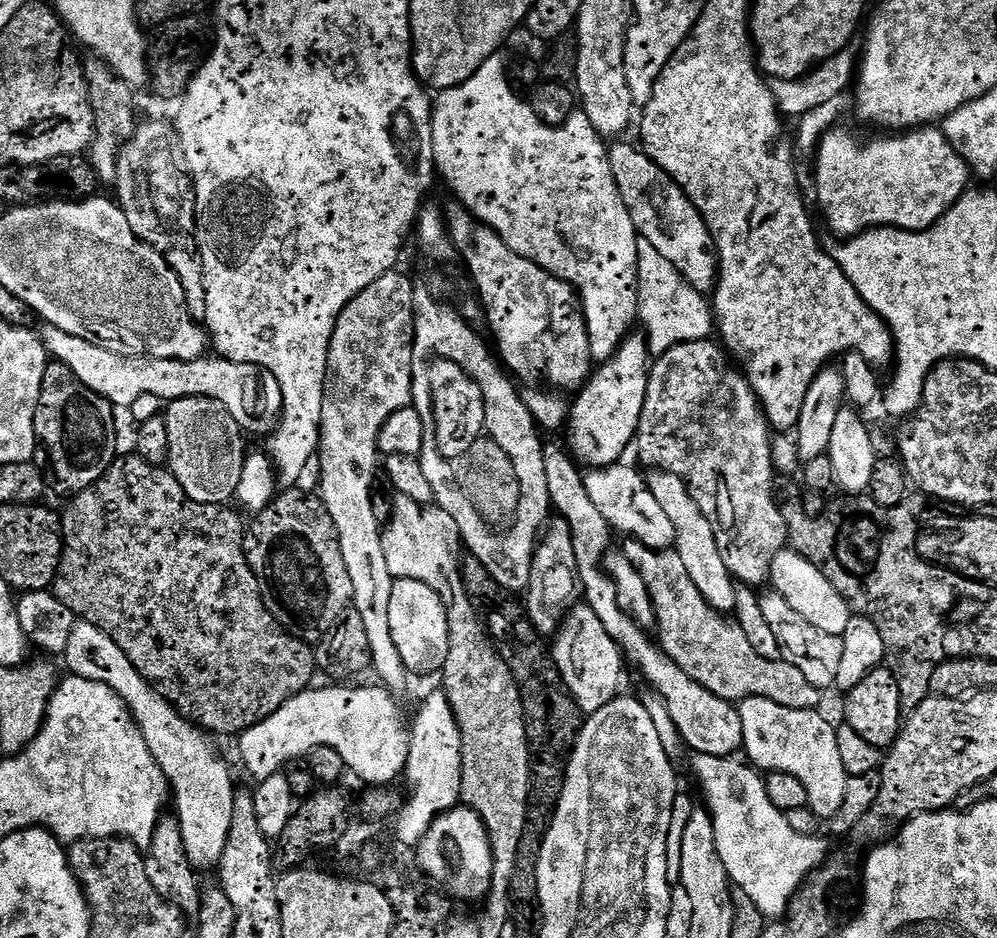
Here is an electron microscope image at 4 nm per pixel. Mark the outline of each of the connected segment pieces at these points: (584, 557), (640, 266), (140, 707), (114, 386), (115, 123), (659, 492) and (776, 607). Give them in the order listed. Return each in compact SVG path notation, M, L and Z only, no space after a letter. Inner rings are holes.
M550 442L544 444L546 486L551 507L560 511L557 512L559 519L568 523L570 534L574 538L574 554L580 571L583 599L592 607L594 614L598 614L602 626L606 626L606 634L616 640L625 661L631 667L633 664L640 668L648 683L647 687L666 702L666 710L670 710L670 718L674 718L678 734L682 734L685 745L693 753L702 756L735 757L744 746L739 707L733 701L718 698L718 694L710 694L710 690L694 682L694 678L690 678L686 670L682 670L682 666L675 664L660 644L653 637L651 640L648 637L651 635L620 605L614 582L602 567L605 556L613 547L614 530L602 516L598 506L594 506L590 494L586 494L585 473L578 467L577 461L561 448Z
M641 245L636 267L639 294L637 319L645 328L644 337L651 357L658 358L674 346L688 341L702 341L713 337L716 328L715 313L705 293L696 290L677 268L648 245Z
M77 622L70 630L70 642L66 642L66 650L62 653L62 660L68 663L67 671L73 676L81 676L90 682L100 682L110 686L124 700L136 727L139 728L142 738L146 738L146 746L158 762L164 776L167 777L171 795L176 800L174 815L182 830L182 842L188 855L188 860L193 868L215 869L219 865L224 851L226 850L226 838L230 838L230 822L234 822L234 798L236 797L237 785L232 785L232 772L228 764L216 753L216 748L211 744L209 737L201 729L197 728L190 720L185 720L172 705L167 704L159 694L134 670L130 658L118 650L118 646L109 636L102 634L98 626Z
M44 324L41 329L38 335L43 340L49 357L70 366L80 381L109 400L117 409L131 409L132 404L142 398L142 394L154 394L154 398L162 402L201 396L222 402L222 406L234 414L234 422L238 422L243 432L251 435L253 432L263 438L270 437L276 431L284 414L278 378L274 378L274 374L265 368L223 358L163 360L149 356L123 356L102 350L102 346L86 342L86 338L74 338L74 334L66 334L66 330L58 330L58 326L53 324Z
M99 58L88 59L83 61L84 77L88 83L88 97L96 116L96 136L92 139L90 159L101 185L112 186L115 185L118 174L122 145L131 140L136 133L138 117L136 117L136 108L132 105L134 89L132 85L121 80L103 60Z
M652 470L647 473L646 479L650 494L654 494L654 499L662 505L662 510L666 510L670 522L674 522L674 551L685 563L686 574L694 578L694 586L702 590L702 596L711 608L725 614L735 613L738 584L732 579L730 570L726 570L722 554L718 554L718 538L714 538L714 526L710 526L710 518L702 514L702 506L694 502L686 482L678 478L678 474Z
M768 590L768 593L760 596L760 605L766 623L770 625L770 630L774 630L774 638L778 638L780 659L798 666L798 670L802 670L802 675L815 688L835 689L838 670L842 663L843 636L826 634L826 630L818 630L818 626L810 626L810 622L806 622L806 618L802 618L802 614L798 614L794 606L790 606L790 602L786 602L786 598L782 598L782 594L774 590Z

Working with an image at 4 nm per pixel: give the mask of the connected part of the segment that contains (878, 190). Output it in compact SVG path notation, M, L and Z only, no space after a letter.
M836 126L825 133L818 143L816 152L816 196L820 199L820 208L828 219L828 224L840 235L840 238L859 236L874 228L901 228L903 232L927 232L947 214L959 201L959 198L970 187L970 169L968 163L961 158L958 150L952 148L952 143L945 138L943 131L936 126L921 126L915 130L904 130L899 134L880 134L877 140L859 140L852 132L847 132L842 126Z

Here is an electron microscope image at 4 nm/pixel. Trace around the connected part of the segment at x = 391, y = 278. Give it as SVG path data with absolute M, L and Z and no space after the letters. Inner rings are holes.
M400 270L382 274L362 294L358 294L342 310L338 322L334 326L334 334L330 338L328 351L328 373L324 383L324 391L319 397L322 402L320 447L320 489L318 495L323 500L326 510L330 510L330 518L334 518L334 526L338 534L338 542L342 546L342 562L346 562L346 571L350 573L352 583L352 604L362 614L362 622L366 625L366 635L372 651L371 667L381 676L383 687L397 690L410 676L402 662L402 654L398 654L398 646L394 646L394 637L390 630L390 590L394 577L390 574L390 566L386 566L386 554L382 550L382 526L378 518L374 518L372 505L372 484L378 475L378 465L382 456L378 446L378 434L382 434L382 426L398 410L409 407L412 402L412 363L414 362L414 326L416 311L412 297L414 284L411 284Z

